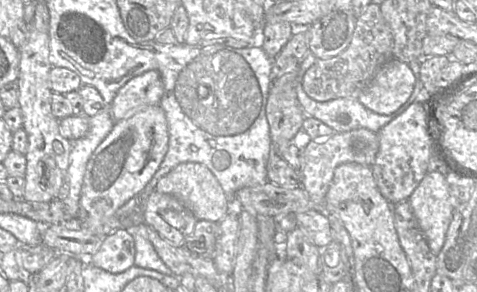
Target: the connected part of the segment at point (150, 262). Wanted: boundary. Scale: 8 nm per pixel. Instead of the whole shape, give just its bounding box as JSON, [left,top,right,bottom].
[127,221,173,275]

